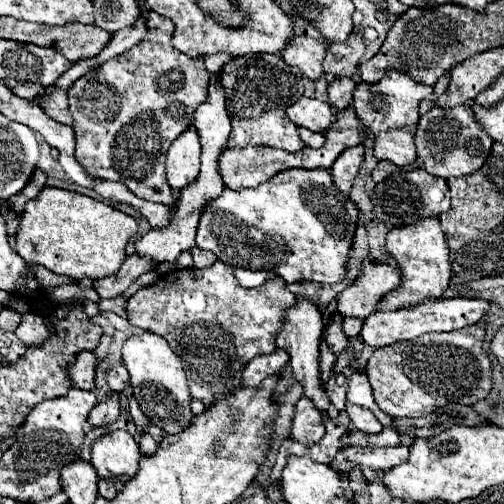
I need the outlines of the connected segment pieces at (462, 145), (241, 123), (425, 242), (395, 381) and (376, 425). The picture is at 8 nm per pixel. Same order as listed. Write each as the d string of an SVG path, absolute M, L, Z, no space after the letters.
M470 105L458 107L432 107L426 115L420 117L418 131L414 135L418 157L424 163L424 169L436 177L464 177L472 171L478 171L492 147L492 139L486 135L482 125L476 121Z
M246 55L222 67L220 85L224 87L226 111L232 121L228 137L230 147L278 147L284 151L300 151L304 143L298 127L288 119L286 109L304 95L304 83L278 55Z
M426 217L426 219L418 219L412 225L394 227L388 233L386 249L390 251L390 255L396 259L398 267L402 269L402 285L398 289L390 291L390 295L384 295L384 299L378 303L378 309L394 311L394 309L402 309L406 305L418 305L424 299L442 297L444 287L448 287L448 283L450 283L452 267L450 267L450 259L448 259L446 237L444 237L438 217Z
M486 319L450 333L426 333L408 343L376 349L366 365L376 405L390 417L422 417L448 403L474 405L492 389L492 363L482 349Z
M346 403L346 413L348 413L350 421L354 423L354 427L358 431L364 431L364 433L380 433L384 429L382 423L374 417L374 413L368 407Z

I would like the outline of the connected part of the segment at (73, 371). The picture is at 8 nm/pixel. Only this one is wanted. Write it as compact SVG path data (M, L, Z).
M82 351L80 357L76 357L76 361L70 367L70 375L72 375L72 383L78 389L86 389L86 391L94 391L96 383L96 367L100 365L100 357L96 357L90 351Z

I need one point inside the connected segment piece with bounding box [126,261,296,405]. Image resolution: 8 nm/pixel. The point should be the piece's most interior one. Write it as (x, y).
(215, 326)

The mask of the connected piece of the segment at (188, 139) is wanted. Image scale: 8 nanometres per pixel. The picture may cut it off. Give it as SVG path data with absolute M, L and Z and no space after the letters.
M192 125L190 131L184 131L176 143L168 149L166 155L166 177L168 185L174 191L182 191L188 187L200 171L200 139L196 135L196 127Z

